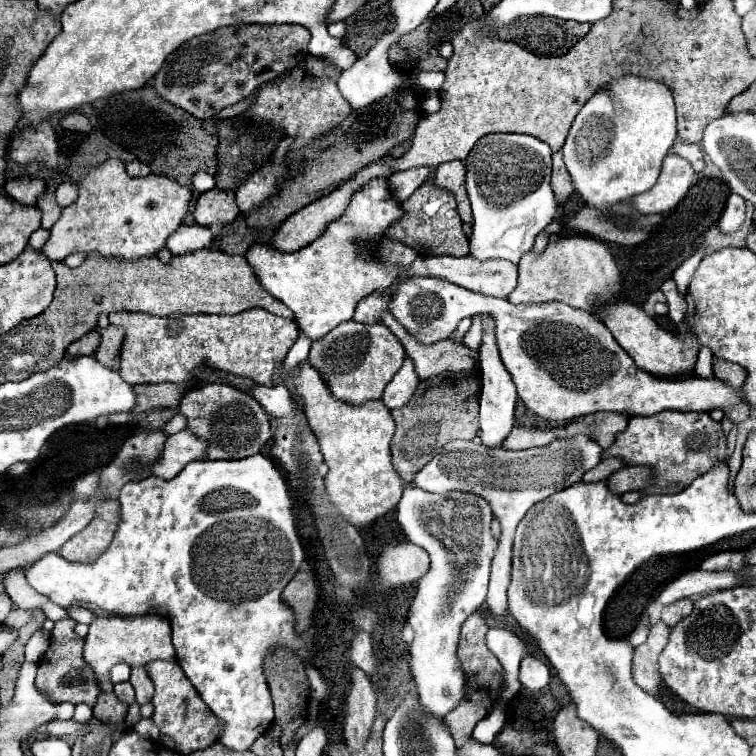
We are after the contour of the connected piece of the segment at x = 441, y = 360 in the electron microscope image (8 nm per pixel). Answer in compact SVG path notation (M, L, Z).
M416 339L416 349L406 349L406 355L414 361L420 379L430 379L444 371L474 371L478 367L478 353L452 339L422 345Z

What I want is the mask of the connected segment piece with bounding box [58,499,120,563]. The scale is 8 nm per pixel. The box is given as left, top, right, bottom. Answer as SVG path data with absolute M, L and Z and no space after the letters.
M102 501L96 507L94 519L88 523L88 527L80 533L76 533L64 547L60 547L58 555L66 561L74 563L92 563L96 561L112 541L114 529L118 525L118 501Z

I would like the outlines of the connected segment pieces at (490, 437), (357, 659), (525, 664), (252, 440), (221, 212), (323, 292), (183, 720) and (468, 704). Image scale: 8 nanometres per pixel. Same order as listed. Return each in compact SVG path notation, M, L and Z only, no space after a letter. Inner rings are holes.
M482 313L482 345L480 353L480 373L482 373L482 395L480 395L480 439L486 447L500 447L506 435L514 425L514 405L516 405L516 387L502 365L498 345L496 345L496 323L494 315Z
M356 631L352 643L350 643L350 663L360 667L364 673L374 675L378 669L378 661L372 651L370 643L370 633L366 631Z
M528 655L521 661L519 680L526 689L542 689L550 682L550 668L540 659Z
M210 383L210 385L190 389L184 393L178 411L188 419L188 429L208 443L208 459L244 459L248 455L258 453L272 435L270 433L270 417L264 411L264 407L260 407L260 403L256 399L252 399L248 393L234 389L230 385Z
M212 189L198 197L194 207L194 221L204 227L226 225L236 219L236 213L240 213L240 209L236 205L234 193Z
M372 181L368 185L364 185L358 193L352 195L352 201L346 209L346 213L328 225L328 229L316 239L312 241L312 245L306 245L294 253L282 253L278 249L274 249L270 244L254 244L246 251L246 261L250 263L256 279L260 281L260 285L276 299L280 299L292 313L294 313L294 321L300 325L300 331L304 331L310 339L320 339L324 337L328 331L332 331L338 323L350 321L354 315L354 307L356 303L364 297L370 295L378 289L386 289L392 285L392 281L404 273L400 271L400 267L386 267L382 263L366 263L364 257L372 251L372 243L376 245L376 241L384 235L384 231L390 227L392 221L396 221L396 217L402 215L400 203L392 199L390 191L388 191L388 183L386 181ZM352 239L358 239L358 255L356 255L356 247L352 243Z
M162 659L162 661L148 663L146 671L148 671L148 675L156 687L156 693L152 699L152 705L154 705L152 719L154 719L156 727L160 729L160 733L174 739L176 751L182 755L190 755L192 751L200 751L200 749L214 745L222 735L222 723L204 705L204 701L200 699L198 691L192 687L192 683L186 679L180 665L176 661Z
M472 613L466 619L466 623L462 625L460 645L458 645L458 659L460 659L466 675L468 675L468 685L466 685L468 691L466 691L466 697L460 701L460 705L444 717L444 721L450 725L456 747L462 747L464 741L470 739L474 725L488 713L492 703L498 699L498 691L502 687L502 667L500 667L498 659L486 649L486 641L484 641L486 631L488 631L488 625L478 613Z

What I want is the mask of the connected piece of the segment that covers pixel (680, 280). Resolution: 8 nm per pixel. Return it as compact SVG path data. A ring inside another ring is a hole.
M696 251L692 257L688 257L688 259L674 271L672 279L676 281L676 287L678 287L680 295L686 295L686 289L688 289L688 285L690 285L690 281L692 281L692 275L696 273L702 257L704 257L704 253L702 253L702 251Z

